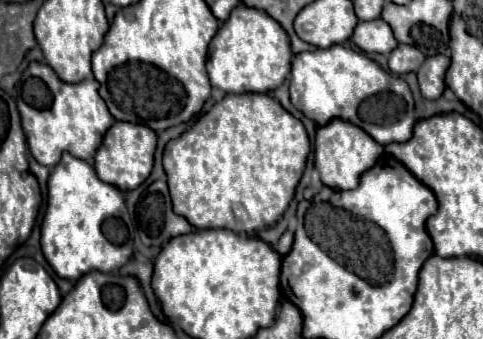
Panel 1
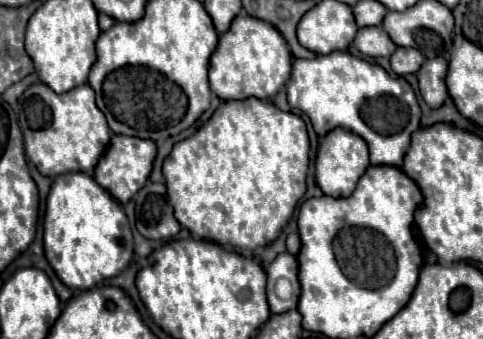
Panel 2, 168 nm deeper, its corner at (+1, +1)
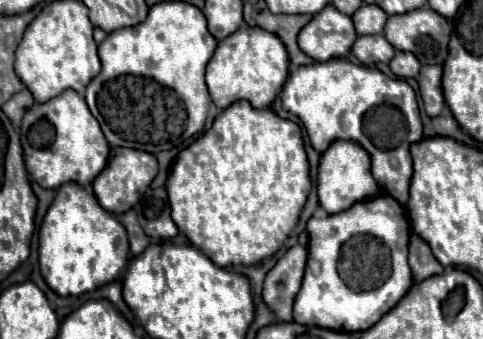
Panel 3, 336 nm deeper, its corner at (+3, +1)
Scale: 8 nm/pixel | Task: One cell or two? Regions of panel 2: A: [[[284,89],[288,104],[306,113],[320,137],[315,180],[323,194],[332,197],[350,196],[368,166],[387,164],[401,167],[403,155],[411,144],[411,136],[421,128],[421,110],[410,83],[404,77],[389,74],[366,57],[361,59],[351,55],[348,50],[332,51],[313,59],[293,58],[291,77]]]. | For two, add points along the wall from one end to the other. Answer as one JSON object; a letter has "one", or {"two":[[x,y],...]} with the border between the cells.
{"A":{"two":[[321,138],[335,126],[342,126],[355,132],[368,147],[368,157],[371,165]]}}

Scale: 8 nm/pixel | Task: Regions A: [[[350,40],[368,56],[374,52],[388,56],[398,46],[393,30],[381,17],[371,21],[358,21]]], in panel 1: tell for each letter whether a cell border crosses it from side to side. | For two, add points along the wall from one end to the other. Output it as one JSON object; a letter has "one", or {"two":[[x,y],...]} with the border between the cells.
{"A":"one"}

